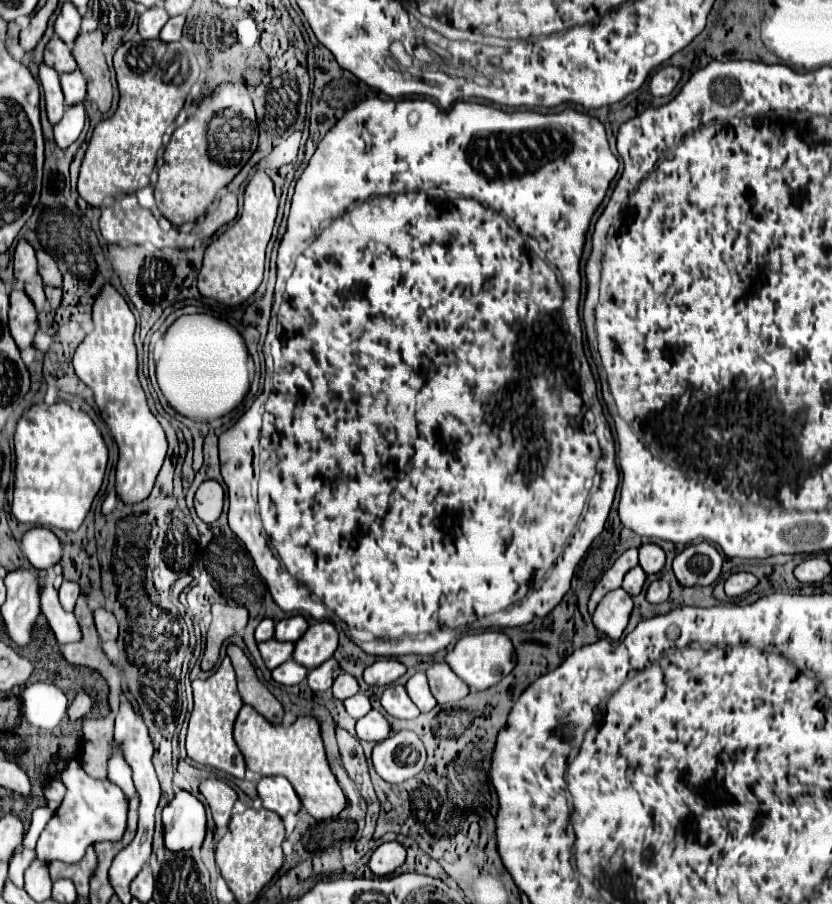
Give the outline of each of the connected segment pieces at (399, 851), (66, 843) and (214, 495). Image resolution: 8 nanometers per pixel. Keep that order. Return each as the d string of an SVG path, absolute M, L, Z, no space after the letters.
M386 842L376 848L376 852L370 858L370 870L376 876L392 874L396 868L400 868L406 860L406 848L398 842Z
M72 760L64 770L64 782L68 792L36 842L38 860L42 862L78 862L88 844L96 844L102 840L120 840L126 830L128 802L120 788L114 788L114 784L110 784L108 780L90 778L76 760Z
M206 480L200 484L200 488L194 494L194 510L200 520L206 524L214 522L222 514L224 504L224 490L216 480Z

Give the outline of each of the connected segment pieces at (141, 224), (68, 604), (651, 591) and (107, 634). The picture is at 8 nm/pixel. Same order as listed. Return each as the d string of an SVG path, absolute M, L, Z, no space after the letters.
M134 194L116 200L102 210L102 236L108 244L152 242L158 248L168 246L166 234L150 210L140 208Z
M64 582L60 586L60 604L66 612L72 612L74 610L74 604L76 604L76 598L80 594L80 586L76 582Z
M654 580L650 586L648 586L648 592L646 592L646 600L650 604L660 604L660 602L666 602L668 600L668 594L670 594L670 584L666 580Z
M96 608L94 610L94 622L96 622L96 628L98 628L102 642L118 638L118 622L116 622L112 612L108 612L104 608Z

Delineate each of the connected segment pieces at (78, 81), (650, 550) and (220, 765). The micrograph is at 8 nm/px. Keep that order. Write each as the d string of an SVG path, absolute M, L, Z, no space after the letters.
M78 70L70 72L66 76L60 76L60 82L62 82L66 106L80 104L86 98L86 80L84 80L84 76Z
M642 544L638 548L638 560L640 560L640 566L646 574L658 574L662 568L664 568L664 562L666 562L666 554L660 546L656 544Z
M224 658L218 670L210 678L194 680L191 686L194 690L194 708L190 714L190 724L188 724L188 734L186 734L188 756L198 764L212 766L236 778L244 778L244 772L246 772L244 758L232 738L232 726L234 726L238 710L242 708L242 700L236 690L236 674L234 674L230 658Z

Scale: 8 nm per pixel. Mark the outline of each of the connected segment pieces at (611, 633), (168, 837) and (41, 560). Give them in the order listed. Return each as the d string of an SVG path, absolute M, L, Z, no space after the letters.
M618 588L610 592L606 598L602 598L602 602L598 604L596 612L592 614L594 626L610 640L620 640L628 624L630 612L632 612L632 598L622 588Z
M180 790L162 810L164 844L170 852L198 850L206 836L206 814L202 802L190 792Z
M44 526L30 528L22 538L22 546L26 550L26 558L38 570L52 568L62 558L62 544L58 536Z

